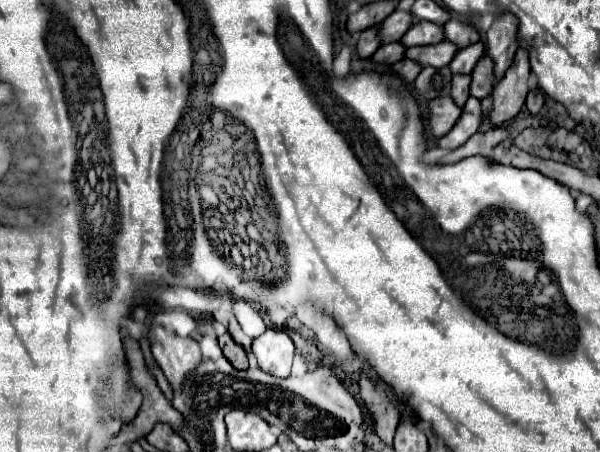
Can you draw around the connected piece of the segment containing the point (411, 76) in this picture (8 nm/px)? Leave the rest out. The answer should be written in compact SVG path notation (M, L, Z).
M403 58L403 60L399 60L397 64L393 64L391 70L393 70L401 80L405 80L405 82L411 84L411 82L417 78L417 74L421 72L421 66L419 66L419 64L413 64L411 60L405 60L405 58Z

